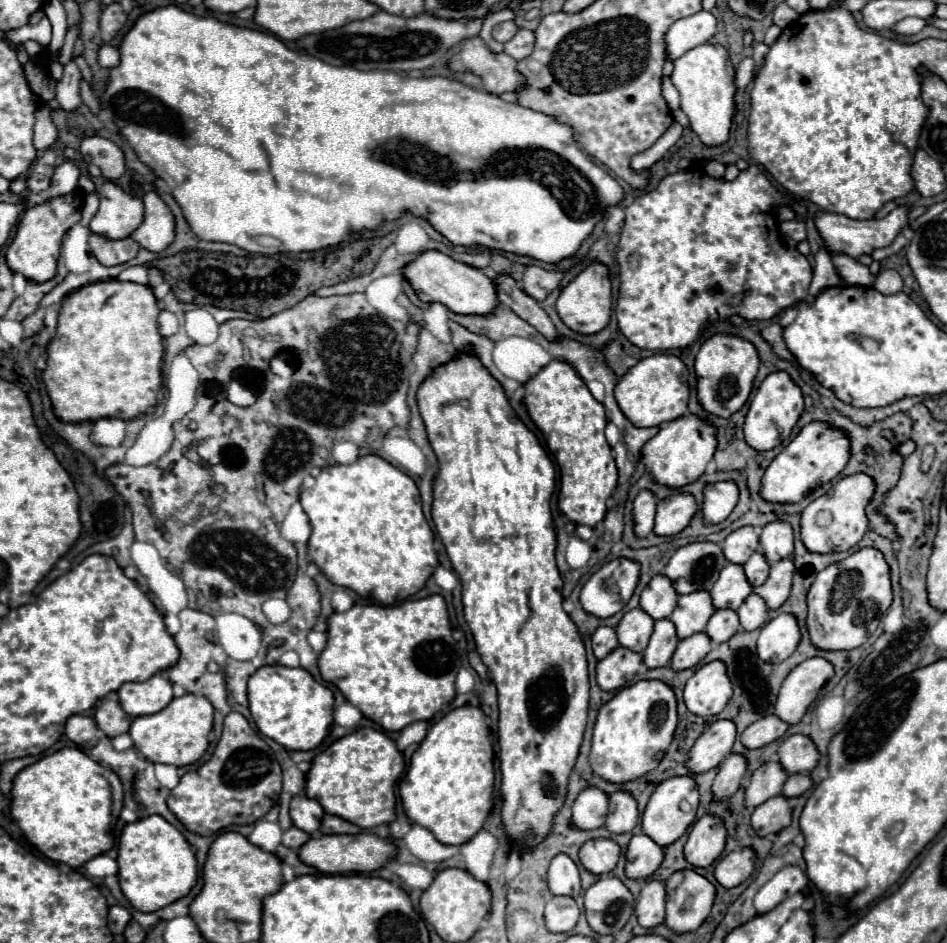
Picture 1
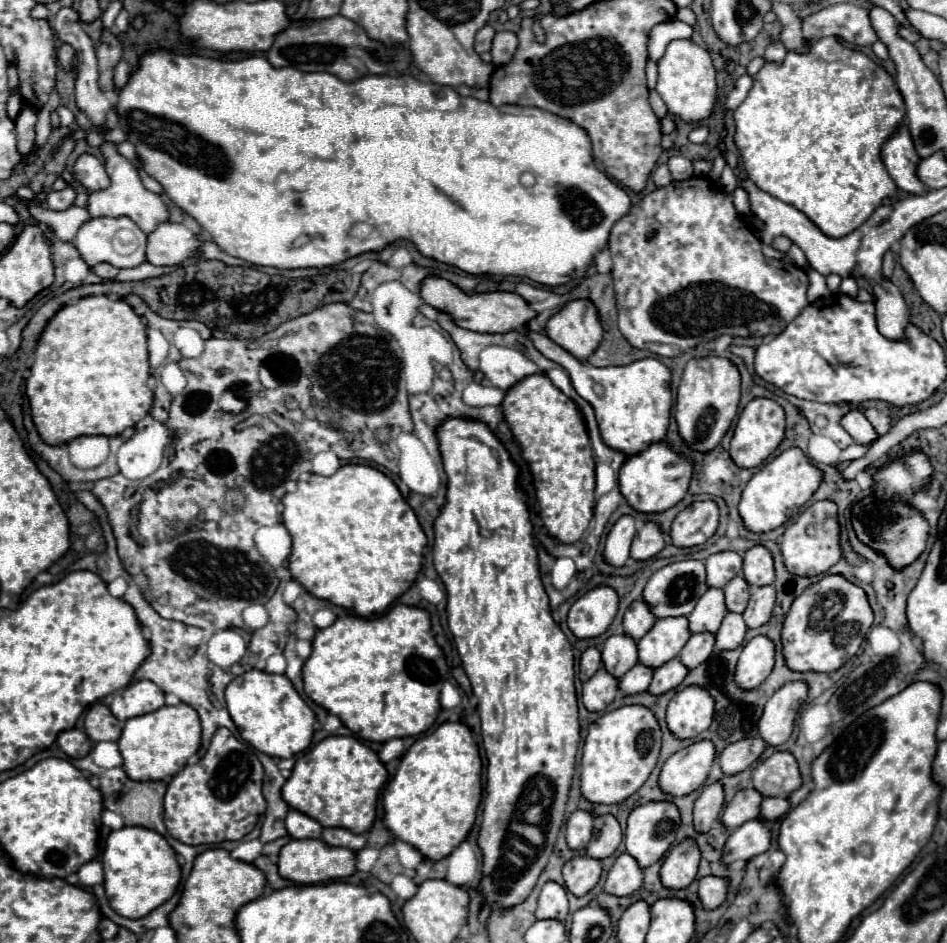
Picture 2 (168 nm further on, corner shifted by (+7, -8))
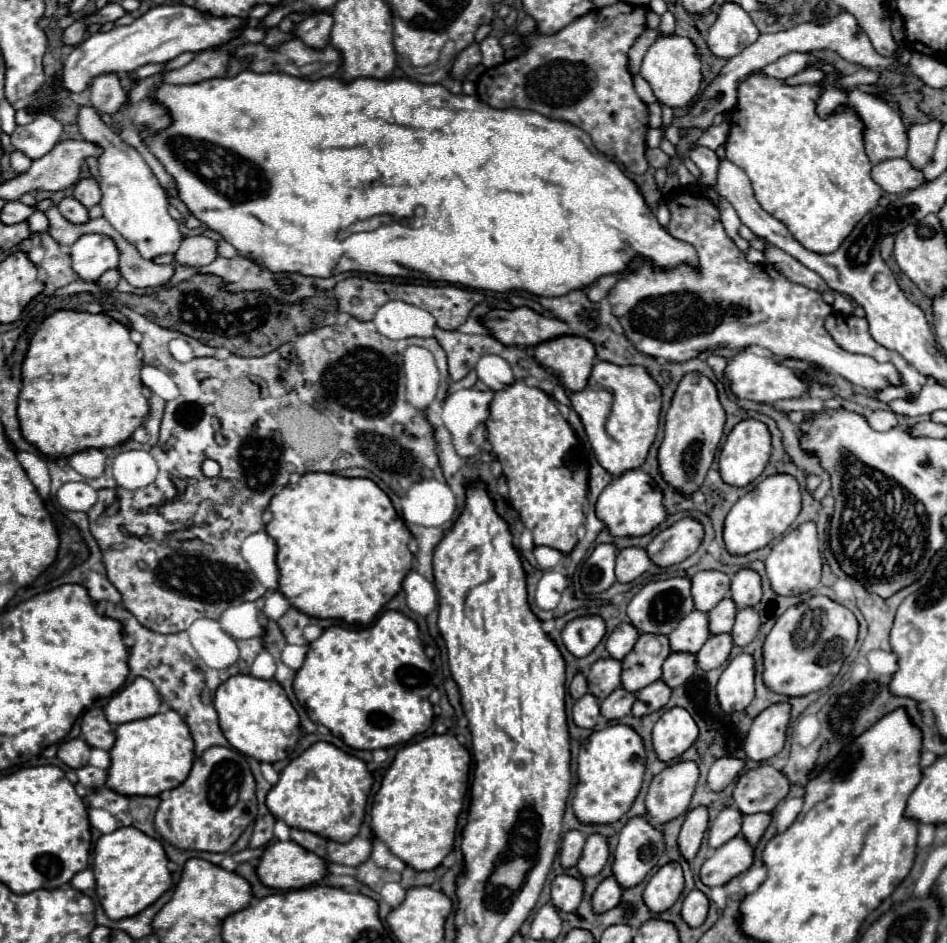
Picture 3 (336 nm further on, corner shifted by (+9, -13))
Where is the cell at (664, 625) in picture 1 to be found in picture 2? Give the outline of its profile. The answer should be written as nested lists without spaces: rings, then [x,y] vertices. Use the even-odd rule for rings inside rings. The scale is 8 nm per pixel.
[[[635,665],[619,681],[621,695],[635,695],[635,693],[641,693],[641,691],[647,691],[651,677],[653,677],[653,669],[645,669],[643,665]]]

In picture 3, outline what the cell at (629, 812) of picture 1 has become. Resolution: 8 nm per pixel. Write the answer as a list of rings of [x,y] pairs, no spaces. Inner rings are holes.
[[[591,834],[587,838],[587,844],[583,848],[583,854],[577,862],[577,868],[581,876],[595,876],[603,870],[603,866],[609,860],[609,844],[603,834]]]

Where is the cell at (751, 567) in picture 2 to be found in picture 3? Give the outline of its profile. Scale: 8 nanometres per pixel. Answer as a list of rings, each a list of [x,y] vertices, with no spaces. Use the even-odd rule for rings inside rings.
[[[743,568],[731,578],[731,598],[737,606],[757,606],[759,598],[763,596],[761,576],[751,570]]]

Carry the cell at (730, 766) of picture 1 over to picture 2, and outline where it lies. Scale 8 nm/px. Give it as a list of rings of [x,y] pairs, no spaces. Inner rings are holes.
[[[719,783],[703,787],[703,791],[697,797],[695,807],[693,807],[695,831],[707,833],[715,825],[715,821],[719,819],[721,809],[723,809],[723,787]]]

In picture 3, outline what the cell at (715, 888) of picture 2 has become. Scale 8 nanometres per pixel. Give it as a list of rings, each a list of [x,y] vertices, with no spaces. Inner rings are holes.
[[[691,890],[683,902],[681,914],[689,926],[701,926],[709,914],[709,898],[701,890]]]

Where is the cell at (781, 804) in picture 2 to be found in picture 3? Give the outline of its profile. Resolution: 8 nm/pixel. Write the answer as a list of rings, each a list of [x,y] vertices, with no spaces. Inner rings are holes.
[[[767,812],[749,814],[749,816],[743,818],[741,834],[747,838],[747,842],[749,842],[751,846],[755,846],[755,844],[761,840],[761,836],[765,834],[769,822],[771,822],[771,814],[767,814]]]

